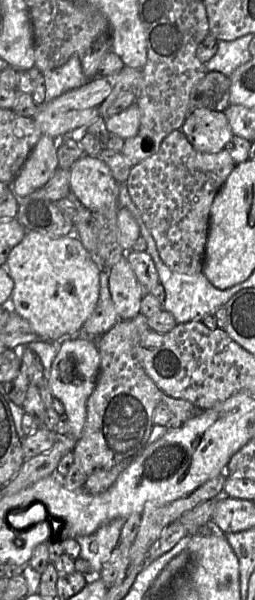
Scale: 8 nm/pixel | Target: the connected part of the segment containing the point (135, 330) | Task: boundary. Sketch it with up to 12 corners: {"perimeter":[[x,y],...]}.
{"perimeter":[[139,313],[95,338],[101,363],[74,462],[136,457],[163,392],[137,358]]}

